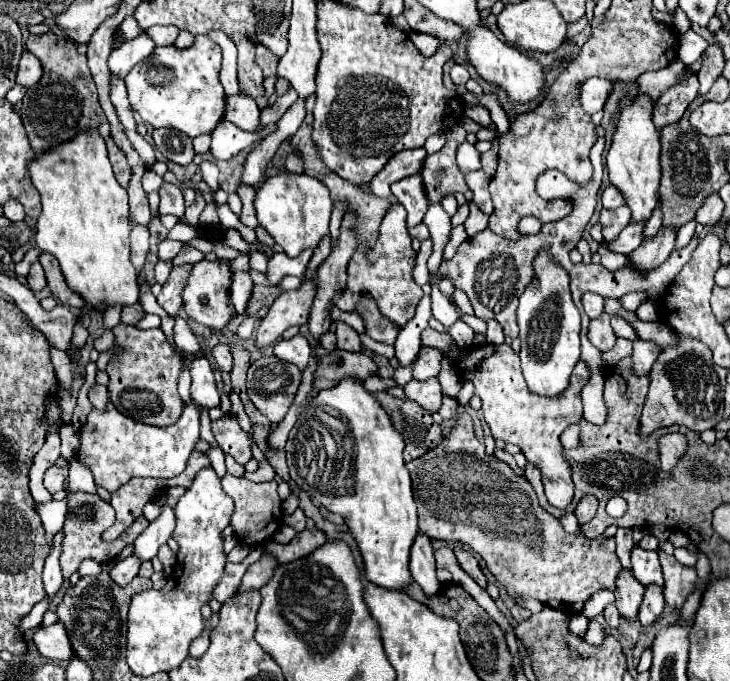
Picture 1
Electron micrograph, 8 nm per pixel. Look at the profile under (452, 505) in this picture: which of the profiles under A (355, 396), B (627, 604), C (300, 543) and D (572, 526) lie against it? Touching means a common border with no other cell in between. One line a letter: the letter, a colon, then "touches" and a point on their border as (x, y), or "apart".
A: touches (415, 504)
B: touches (616, 581)
C: apart
D: touches (564, 529)

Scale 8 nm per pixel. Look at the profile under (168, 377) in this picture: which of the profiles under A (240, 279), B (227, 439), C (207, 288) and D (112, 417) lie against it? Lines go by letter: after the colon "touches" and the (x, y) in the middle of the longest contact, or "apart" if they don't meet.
A: apart
B: apart
C: apart
D: touches (141, 421)

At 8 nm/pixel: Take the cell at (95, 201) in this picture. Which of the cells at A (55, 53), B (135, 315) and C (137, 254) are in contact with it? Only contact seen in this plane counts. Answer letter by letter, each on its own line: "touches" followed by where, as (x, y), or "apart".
A: touches (106, 152)
B: touches (130, 305)
C: touches (129, 251)

